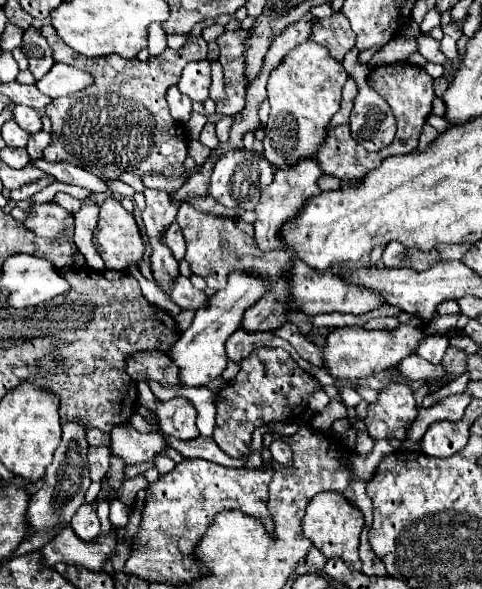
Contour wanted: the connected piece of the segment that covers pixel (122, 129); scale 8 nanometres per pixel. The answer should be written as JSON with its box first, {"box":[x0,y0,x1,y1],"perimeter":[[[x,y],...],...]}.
{"box":[42,24,206,180],"perimeter":[[[52,24],[42,26],[42,36],[48,40],[48,44],[54,50],[54,60],[70,64],[74,68],[80,68],[84,72],[90,72],[94,76],[94,84],[90,88],[84,88],[82,92],[70,94],[66,98],[56,98],[46,106],[46,114],[52,120],[52,142],[44,150],[46,162],[70,162],[78,168],[84,168],[100,178],[118,180],[122,172],[134,172],[138,176],[146,174],[182,174],[182,162],[186,158],[186,128],[176,122],[170,116],[168,104],[166,104],[166,90],[172,84],[178,84],[182,68],[192,60],[206,60],[206,40],[204,38],[190,38],[188,44],[184,44],[180,50],[166,48],[160,56],[150,56],[146,62],[140,62],[138,58],[126,60],[122,56],[78,56],[78,52],[66,48],[58,40],[58,32],[54,32]]]}

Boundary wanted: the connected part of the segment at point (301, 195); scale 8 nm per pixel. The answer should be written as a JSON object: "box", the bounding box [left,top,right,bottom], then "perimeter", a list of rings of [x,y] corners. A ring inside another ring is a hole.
{"box":[254,160,322,250],"perimeter":[[[302,160],[298,162],[294,168],[278,168],[274,172],[274,180],[270,186],[264,188],[260,202],[256,204],[256,222],[254,222],[254,230],[256,230],[256,244],[262,250],[272,250],[272,248],[284,248],[284,244],[276,238],[276,232],[282,228],[282,224],[290,218],[294,218],[298,214],[298,210],[302,208],[302,204],[306,202],[306,198],[316,196],[320,190],[318,186],[318,178],[322,176],[322,168],[318,164],[318,160]]]}

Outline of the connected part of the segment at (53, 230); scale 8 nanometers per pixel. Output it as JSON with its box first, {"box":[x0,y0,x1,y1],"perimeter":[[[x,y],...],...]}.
{"box":[10,202,74,238],"perimeter":[[[56,202],[36,204],[32,208],[32,212],[26,212],[18,206],[14,206],[10,214],[16,220],[20,220],[22,224],[26,224],[36,236],[54,238],[62,230],[70,232],[70,236],[72,236],[72,230],[74,230],[74,216],[68,210],[64,210],[62,206],[58,206]]]}

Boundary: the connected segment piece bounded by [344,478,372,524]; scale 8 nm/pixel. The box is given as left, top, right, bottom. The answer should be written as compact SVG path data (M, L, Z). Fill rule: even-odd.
M350 480L350 486L344 490L346 500L350 500L354 506L358 506L364 512L364 520L366 524L372 524L372 504L366 496L366 482L362 480Z

